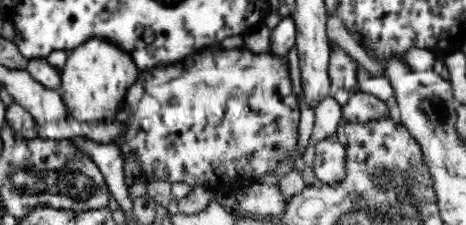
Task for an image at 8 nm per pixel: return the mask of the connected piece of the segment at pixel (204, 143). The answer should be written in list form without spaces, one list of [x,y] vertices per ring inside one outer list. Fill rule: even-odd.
[[[212,45],[164,68],[139,73],[135,85],[127,88],[119,112],[113,118],[95,123],[123,123],[125,132],[113,143],[121,145],[123,160],[131,154],[141,163],[141,182],[205,185],[216,196],[237,193],[241,186],[255,183],[261,175],[275,175],[278,162],[286,159],[292,150],[298,150],[299,119],[300,102],[293,93],[287,56],[279,58],[269,52],[253,54],[244,46],[221,49]]]

